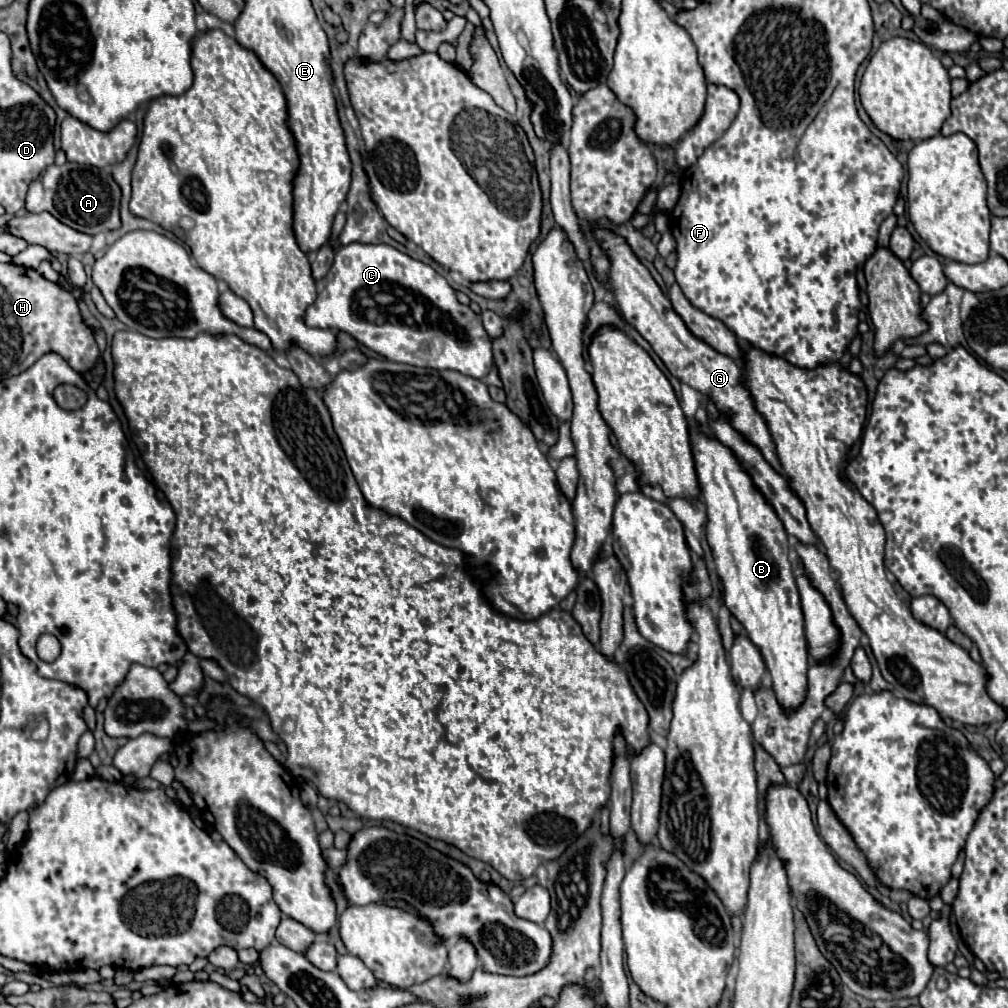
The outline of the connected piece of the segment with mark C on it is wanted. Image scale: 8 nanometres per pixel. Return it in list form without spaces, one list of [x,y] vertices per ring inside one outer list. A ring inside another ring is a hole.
[[[341,246],[335,254],[335,262],[327,272],[325,288],[317,300],[307,308],[305,324],[311,328],[331,328],[335,332],[349,332],[369,350],[393,360],[433,370],[457,370],[471,378],[483,378],[493,368],[491,338],[481,324],[481,316],[469,306],[461,304],[455,290],[447,280],[437,274],[429,264],[399,252],[393,246]]]

